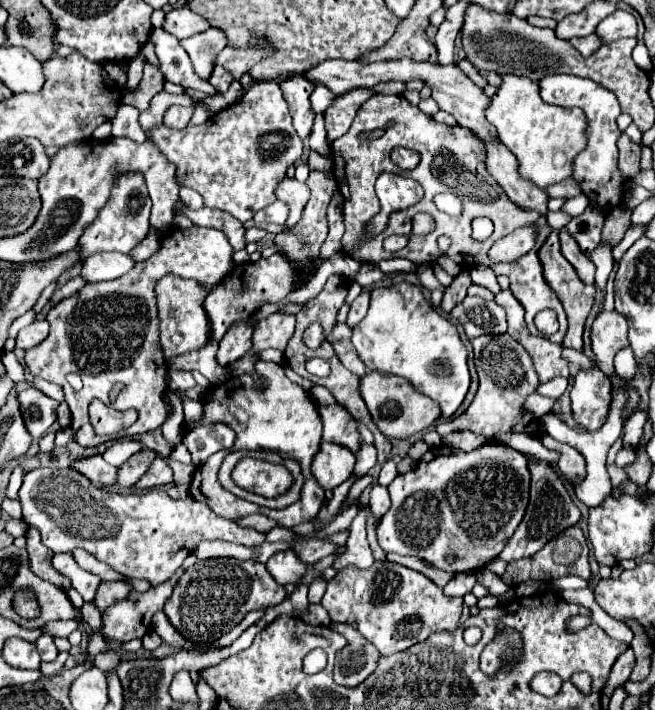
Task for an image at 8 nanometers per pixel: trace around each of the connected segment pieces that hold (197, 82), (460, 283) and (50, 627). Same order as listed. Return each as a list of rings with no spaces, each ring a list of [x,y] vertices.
[[[154,27],[150,31],[150,43],[154,43],[154,51],[160,61],[160,71],[166,81],[172,81],[176,85],[182,85],[184,89],[194,89],[207,95],[218,94],[208,81],[200,79],[194,73],[194,67],[190,65],[186,51],[180,47],[174,35],[166,33],[162,27]]]
[[[460,271],[460,275],[454,277],[454,281],[444,289],[444,297],[442,297],[442,309],[446,313],[450,313],[464,297],[466,297],[466,289],[470,287],[470,275],[466,271]]]
[[[54,621],[54,623],[48,623],[44,631],[52,637],[68,637],[76,627],[78,627],[76,621]]]

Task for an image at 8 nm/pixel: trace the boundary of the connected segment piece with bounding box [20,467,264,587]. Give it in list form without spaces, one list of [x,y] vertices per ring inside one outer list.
[[[32,469],[24,475],[24,483],[20,487],[20,503],[22,503],[22,515],[28,525],[38,527],[42,533],[42,543],[52,549],[54,553],[72,553],[74,549],[84,549],[90,555],[94,555],[98,561],[110,565],[118,573],[130,579],[148,579],[154,587],[164,583],[168,577],[174,575],[174,571],[184,563],[190,551],[196,549],[200,541],[223,540],[248,547],[256,547],[264,543],[264,535],[252,528],[243,528],[218,517],[204,501],[196,501],[192,497],[188,499],[172,499],[164,491],[152,488],[136,493],[112,493],[102,491],[96,485],[92,485],[82,473],[74,469]]]

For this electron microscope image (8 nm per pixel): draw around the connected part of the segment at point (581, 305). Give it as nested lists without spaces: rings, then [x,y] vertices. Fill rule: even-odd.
[[[552,231],[550,237],[546,239],[546,243],[542,245],[540,249],[540,261],[542,261],[542,267],[544,267],[544,279],[546,283],[552,287],[552,291],[558,295],[558,299],[562,301],[564,305],[564,311],[568,315],[568,333],[564,337],[564,345],[566,347],[572,347],[576,351],[582,351],[582,333],[584,333],[584,323],[586,323],[586,317],[594,305],[594,293],[596,293],[596,287],[594,285],[584,285],[578,275],[574,273],[574,267],[564,259],[564,255],[560,253],[560,241],[558,241],[558,231]]]

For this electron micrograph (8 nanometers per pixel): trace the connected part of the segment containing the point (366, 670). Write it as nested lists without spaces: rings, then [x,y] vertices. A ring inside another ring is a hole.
[[[332,623],[332,627],[348,639],[348,647],[336,655],[334,681],[342,687],[358,687],[376,669],[380,653],[352,625]]]

